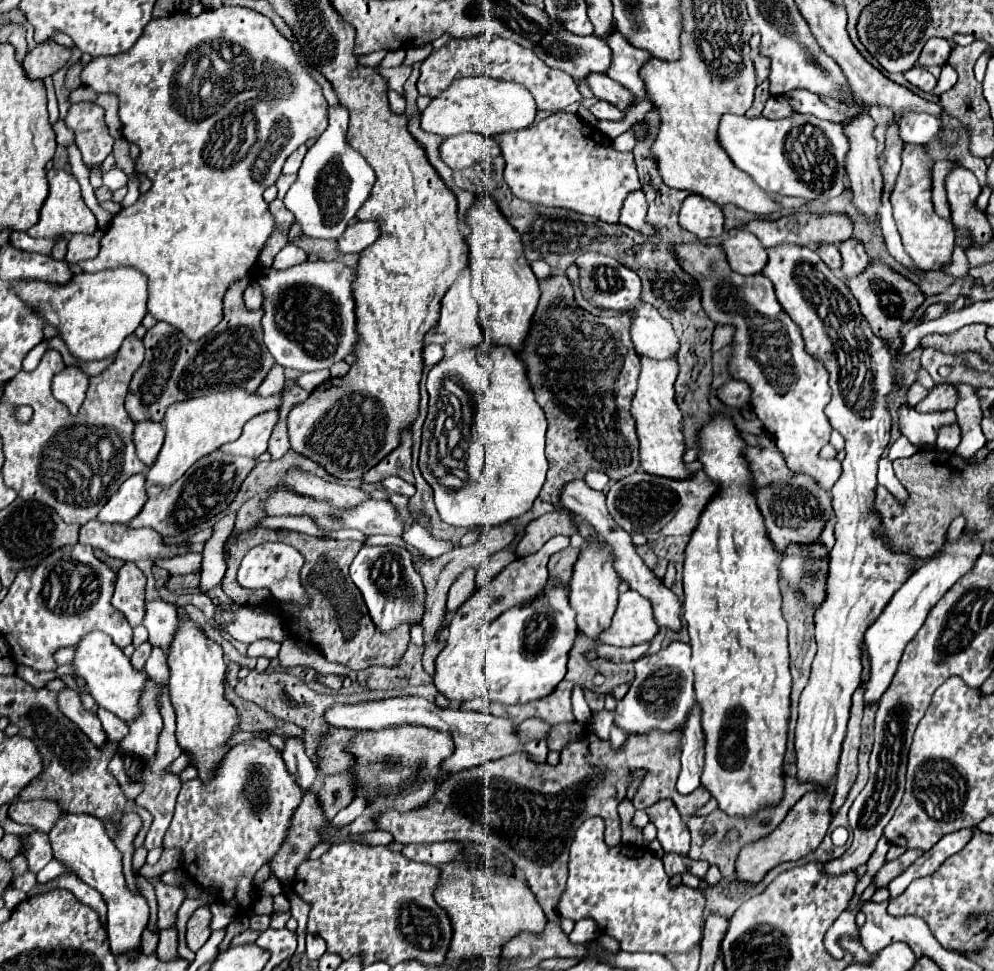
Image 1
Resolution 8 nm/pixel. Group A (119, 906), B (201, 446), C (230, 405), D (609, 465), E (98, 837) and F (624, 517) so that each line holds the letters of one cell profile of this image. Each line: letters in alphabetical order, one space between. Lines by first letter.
A E
B C
D
F

